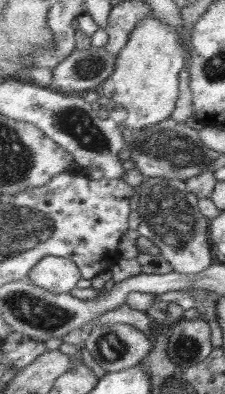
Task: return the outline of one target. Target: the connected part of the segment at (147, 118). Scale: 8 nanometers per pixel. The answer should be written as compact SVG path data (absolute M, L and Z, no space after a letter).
M150 16L141 19L119 51L113 73L99 85L98 93L103 103L126 109L128 117L122 125L131 131L170 119L179 95L179 73L185 67L184 54L179 35L171 25Z

